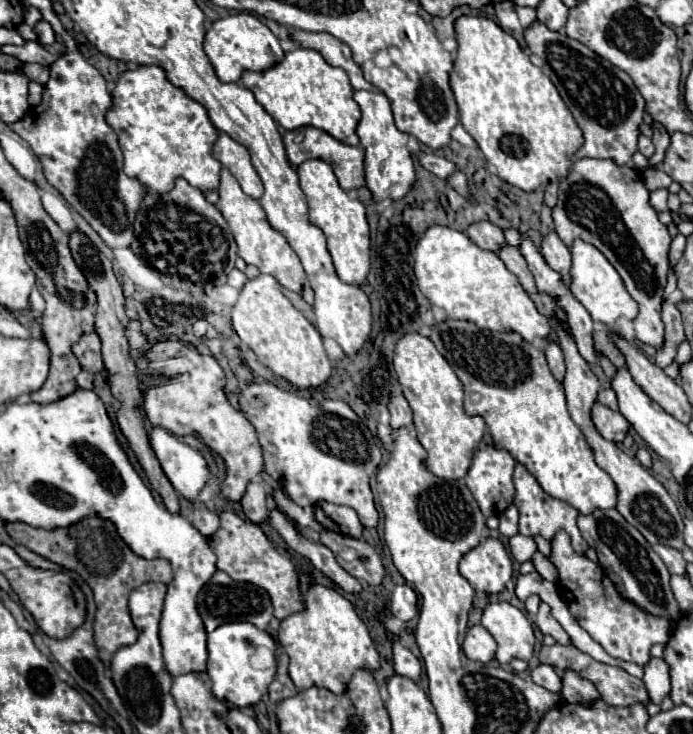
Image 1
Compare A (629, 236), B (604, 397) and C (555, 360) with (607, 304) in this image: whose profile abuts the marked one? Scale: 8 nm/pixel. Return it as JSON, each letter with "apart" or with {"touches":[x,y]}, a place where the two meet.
{"A":{"touches":[613,268]},"B":"apart","C":"apart"}

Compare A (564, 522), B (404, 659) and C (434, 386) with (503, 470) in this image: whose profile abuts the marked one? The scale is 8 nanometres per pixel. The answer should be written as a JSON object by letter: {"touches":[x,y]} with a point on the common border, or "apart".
{"A":{"touches":[513,483]},"B":"apart","C":{"touches":[470,460]}}

